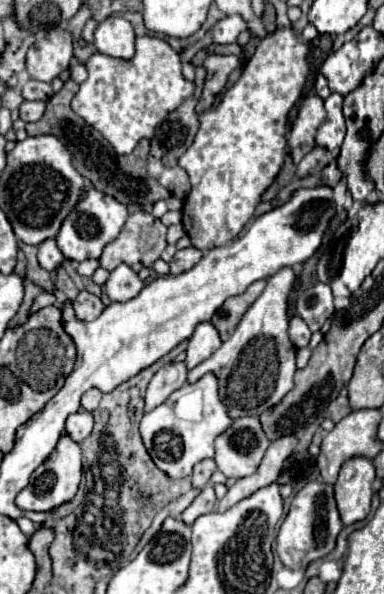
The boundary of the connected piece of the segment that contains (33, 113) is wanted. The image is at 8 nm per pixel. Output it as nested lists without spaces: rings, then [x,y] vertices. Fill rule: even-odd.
[[[22,101],[20,105],[20,119],[22,121],[38,121],[46,111],[46,103],[44,101]]]

